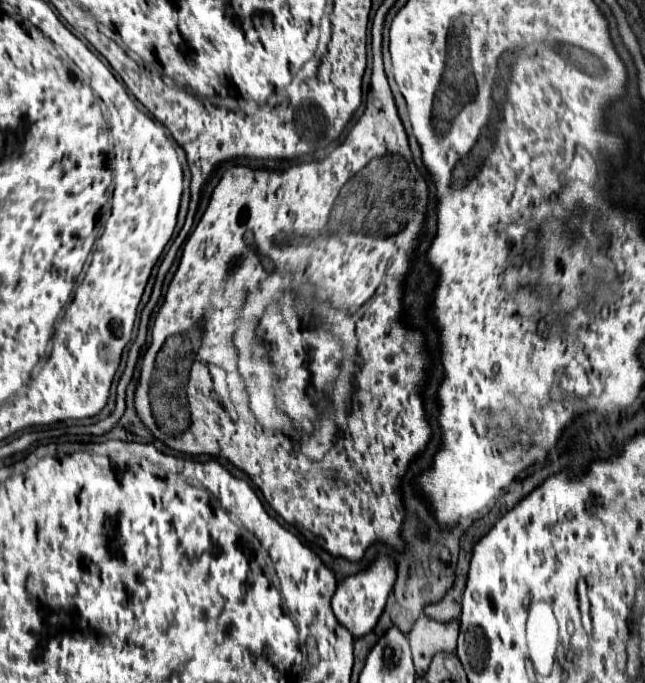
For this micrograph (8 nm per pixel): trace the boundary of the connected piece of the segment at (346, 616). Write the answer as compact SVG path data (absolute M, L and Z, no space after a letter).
M378 554L370 562L368 568L344 578L344 582L338 584L338 588L332 596L332 610L338 618L338 622L342 626L346 626L354 634L354 638L368 634L376 626L376 622L382 614L386 598L392 592L394 582L396 582L396 560L390 554Z

